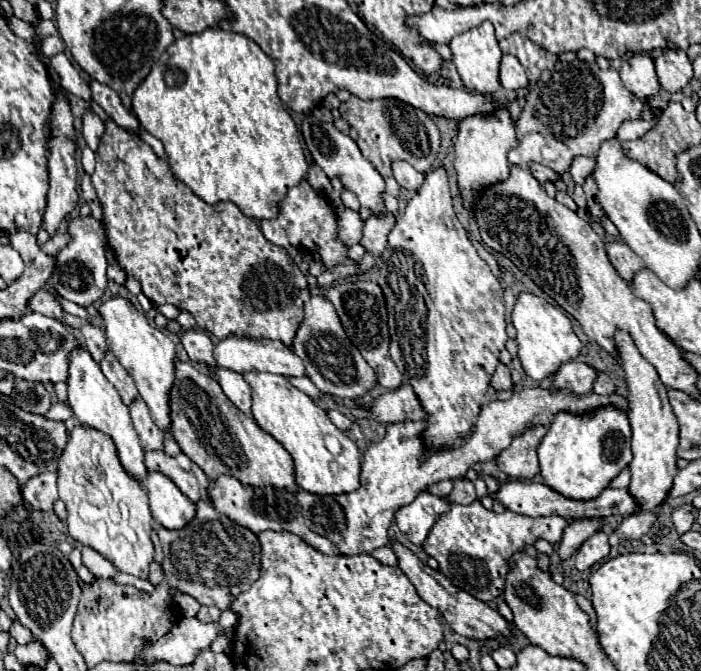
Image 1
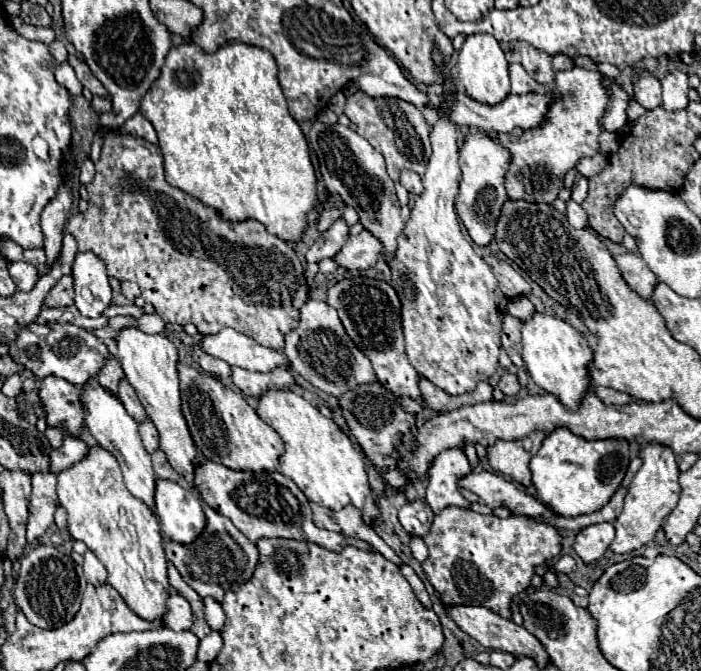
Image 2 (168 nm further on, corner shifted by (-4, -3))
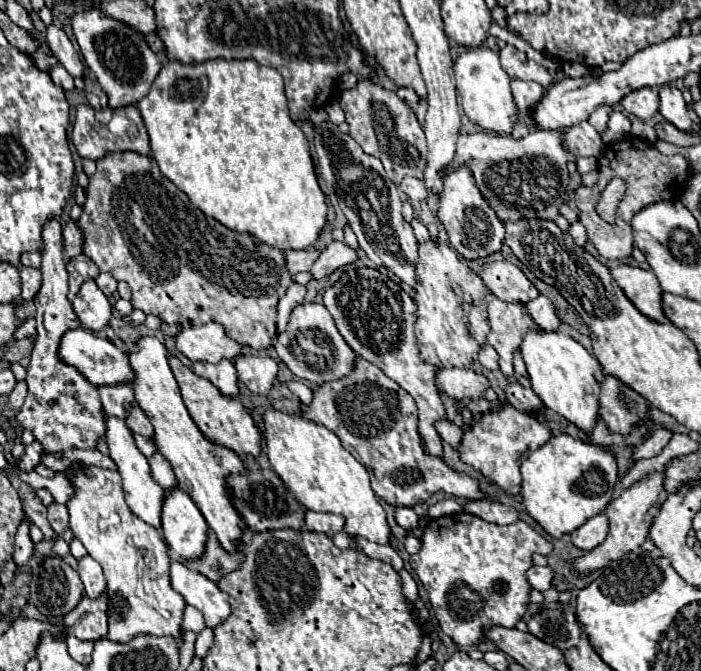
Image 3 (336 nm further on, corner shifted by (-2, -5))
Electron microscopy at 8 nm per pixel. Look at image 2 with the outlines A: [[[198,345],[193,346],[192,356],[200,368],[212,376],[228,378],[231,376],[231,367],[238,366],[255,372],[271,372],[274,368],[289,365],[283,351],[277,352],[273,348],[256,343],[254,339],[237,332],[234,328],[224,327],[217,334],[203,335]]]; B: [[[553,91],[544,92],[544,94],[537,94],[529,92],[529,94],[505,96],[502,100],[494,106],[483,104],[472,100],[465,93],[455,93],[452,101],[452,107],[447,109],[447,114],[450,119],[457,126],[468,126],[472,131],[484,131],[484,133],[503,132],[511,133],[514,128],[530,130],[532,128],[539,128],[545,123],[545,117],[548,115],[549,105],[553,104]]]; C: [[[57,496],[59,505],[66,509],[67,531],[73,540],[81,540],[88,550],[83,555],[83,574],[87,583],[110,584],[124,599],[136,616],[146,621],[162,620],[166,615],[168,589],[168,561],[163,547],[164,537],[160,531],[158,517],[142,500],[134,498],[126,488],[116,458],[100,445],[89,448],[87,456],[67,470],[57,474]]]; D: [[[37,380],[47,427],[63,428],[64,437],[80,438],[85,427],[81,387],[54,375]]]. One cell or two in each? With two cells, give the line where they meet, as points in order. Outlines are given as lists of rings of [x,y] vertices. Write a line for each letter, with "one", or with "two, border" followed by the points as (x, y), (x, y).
A: two, border (199, 344), (208, 354), (223, 359), (230, 367)
B: one
C: two, border (88, 549), (103, 565), (107, 583)
D: one

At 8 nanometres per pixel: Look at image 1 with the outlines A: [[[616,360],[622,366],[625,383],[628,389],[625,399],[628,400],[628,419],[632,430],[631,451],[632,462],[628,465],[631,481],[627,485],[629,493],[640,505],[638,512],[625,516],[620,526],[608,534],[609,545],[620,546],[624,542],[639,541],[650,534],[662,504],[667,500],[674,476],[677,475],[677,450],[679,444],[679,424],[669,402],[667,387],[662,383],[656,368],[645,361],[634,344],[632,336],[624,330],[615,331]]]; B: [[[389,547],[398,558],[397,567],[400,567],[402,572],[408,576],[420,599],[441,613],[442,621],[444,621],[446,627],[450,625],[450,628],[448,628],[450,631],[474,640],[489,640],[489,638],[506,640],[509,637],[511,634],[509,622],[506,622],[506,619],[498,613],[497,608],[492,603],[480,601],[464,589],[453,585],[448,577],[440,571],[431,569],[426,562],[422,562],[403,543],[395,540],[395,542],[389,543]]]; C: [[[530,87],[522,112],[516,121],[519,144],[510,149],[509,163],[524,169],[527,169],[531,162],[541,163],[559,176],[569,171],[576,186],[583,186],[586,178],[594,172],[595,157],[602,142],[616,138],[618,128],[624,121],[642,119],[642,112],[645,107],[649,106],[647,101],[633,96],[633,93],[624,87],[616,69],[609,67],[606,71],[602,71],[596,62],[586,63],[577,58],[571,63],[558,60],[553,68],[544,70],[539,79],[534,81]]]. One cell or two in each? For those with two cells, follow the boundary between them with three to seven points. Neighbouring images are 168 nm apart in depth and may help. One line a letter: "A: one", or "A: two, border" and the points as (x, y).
A: one
B: one
C: two, border (594, 158), (578, 155), (570, 163), (569, 170)

